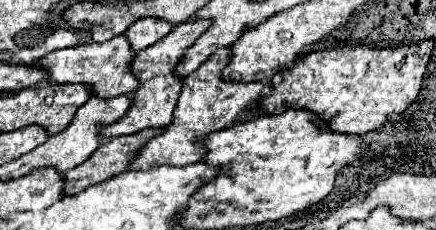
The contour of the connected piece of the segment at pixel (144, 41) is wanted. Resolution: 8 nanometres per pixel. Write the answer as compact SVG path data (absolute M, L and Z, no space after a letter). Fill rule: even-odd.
M140 18L128 28L126 36L128 36L128 40L132 40L132 46L138 52L138 50L152 46L160 38L164 38L170 30L172 30L172 24L168 24L160 18Z

